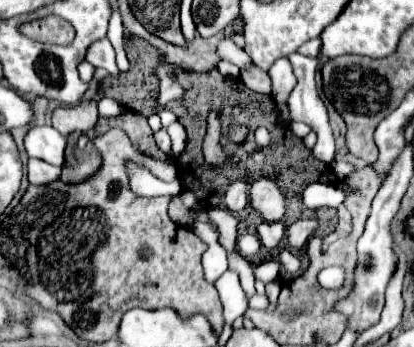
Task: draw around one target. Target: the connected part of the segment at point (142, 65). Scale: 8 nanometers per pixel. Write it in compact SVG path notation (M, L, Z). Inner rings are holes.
M125 36L125 50L127 50L127 58L129 58L129 70L121 72L117 76L107 76L101 82L99 94L101 96L109 96L113 100L117 100L119 94L119 104L123 104L125 108L143 114L145 118L149 118L151 114L157 114L163 110L163 106L159 106L157 102L157 94L159 94L159 78L155 76L157 66L161 66L161 60L165 58L155 46L151 46L149 42L145 42L143 38L133 38L133 36Z

